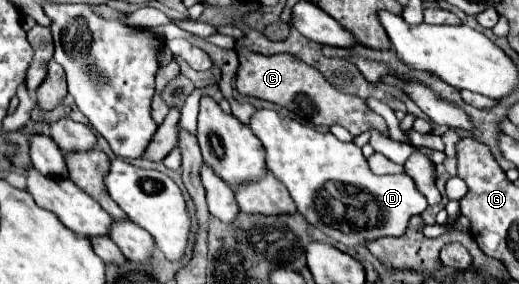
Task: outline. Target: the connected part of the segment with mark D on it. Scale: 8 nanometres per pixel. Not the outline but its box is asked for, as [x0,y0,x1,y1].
[249,110,427,248]

